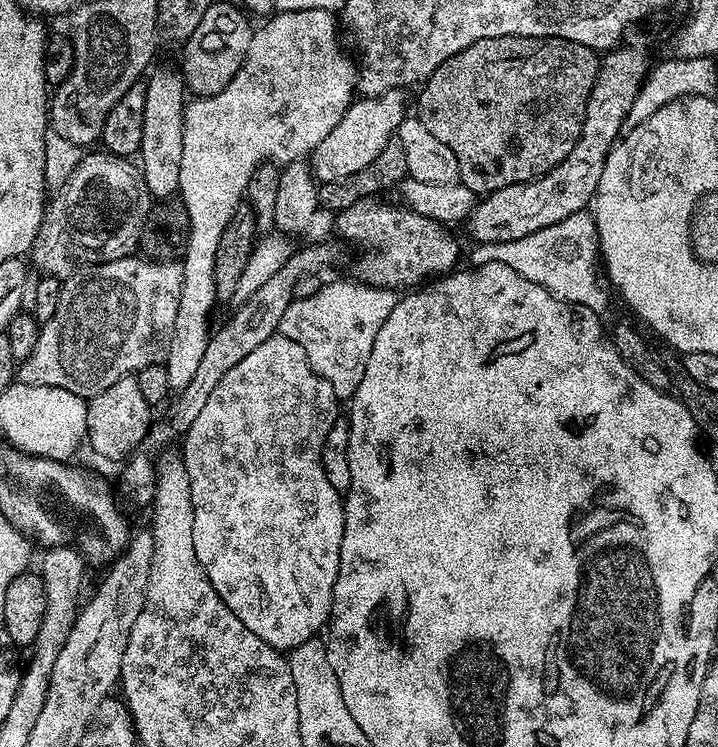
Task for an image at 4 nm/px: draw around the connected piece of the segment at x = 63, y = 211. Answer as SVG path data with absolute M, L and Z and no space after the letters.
M99 150L100 152L89 151L83 159L78 162L77 168L68 177L65 184L60 188L55 189L54 195L56 196L47 201L44 216L40 220L40 226L36 230L34 239L30 244L30 257L32 256L31 263L34 265L36 263L37 273L43 274L45 276L55 276L57 278L67 278L76 271L77 268L89 263L101 264L102 262L110 262L111 260L117 260L123 256L131 256L137 251L138 245L140 243L140 237L143 234L144 224L148 222L149 215L154 208L154 197L148 192L147 184L144 181L141 169L137 167L131 159L128 158L114 158L112 153L107 150Z

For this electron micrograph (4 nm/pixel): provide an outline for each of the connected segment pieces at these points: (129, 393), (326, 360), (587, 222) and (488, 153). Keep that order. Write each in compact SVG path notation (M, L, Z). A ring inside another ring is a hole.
M135 375L123 376L114 386L106 386L102 394L91 397L87 401L86 437L87 447L92 447L104 460L117 460L123 462L143 445L148 436L148 429L154 423L153 405L142 398L138 391L138 382Z
M359 279L353 280L332 280L324 282L316 294L300 299L293 299L290 306L286 306L286 314L282 314L282 322L280 323L279 335L290 338L290 342L298 342L298 346L302 346L302 350L306 350L306 358L310 362L310 366L322 378L326 378L326 382L330 382L331 388L334 389L337 401L351 401L353 394L358 390L358 382L362 382L362 374L366 374L366 362L370 362L370 350L374 350L374 338L378 338L378 330L382 330L382 322L386 322L386 318L390 318L390 310L394 310L397 293L390 288L376 288L373 284L366 284Z
M585 210L578 214L570 214L570 218L562 218L562 222L554 222L554 226L546 226L546 230L538 230L534 234L530 234L526 238L518 238L514 242L476 244L473 249L471 260L473 265L489 264L497 260L510 266L510 270L522 274L522 278L530 278L530 282L542 286L551 296L565 300L568 304L574 304L578 308L585 308L597 314L604 314L608 308L609 289L607 287L604 289L600 285L600 276L602 280L602 272L598 267L602 260L600 240L596 237L596 218L591 211Z
M549 36L482 38L478 42L474 42L474 46L466 46L466 50L446 58L446 62L442 62L442 66L438 66L438 70L434 70L434 74L430 74L430 78L424 81L419 89L419 92L421 91L420 101L417 102L414 112L420 117L422 126L426 126L426 130L430 130L430 134L434 134L434 138L438 138L438 142L442 142L446 146L450 146L450 150L454 150L454 158L458 158L458 170L460 171L459 183L465 184L470 191L477 194L497 192L506 186L529 184L539 176L545 176L550 170L554 170L554 166L558 166L558 162L562 162L562 158L566 158L566 154L570 154L570 150L574 150L574 142L578 142L578 138L582 134L586 106L590 102L590 96L599 73L600 60L597 53L578 42L559 40Z

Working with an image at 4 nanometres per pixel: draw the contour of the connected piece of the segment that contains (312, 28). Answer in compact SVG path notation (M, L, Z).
M326 10L277 11L261 24L264 25L253 31L250 50L232 81L216 96L197 96L184 106L178 200L187 216L188 227L182 248L184 273L178 318L174 318L174 338L170 338L170 350L163 362L173 390L190 386L202 363L202 354L206 354L210 335L208 319L218 307L214 290L214 254L232 215L241 207L240 199L241 202L245 199L251 176L265 162L283 166L311 157L318 142L342 122L342 114L346 114L358 92L358 68L340 53L340 44L336 41L338 20L333 13Z

